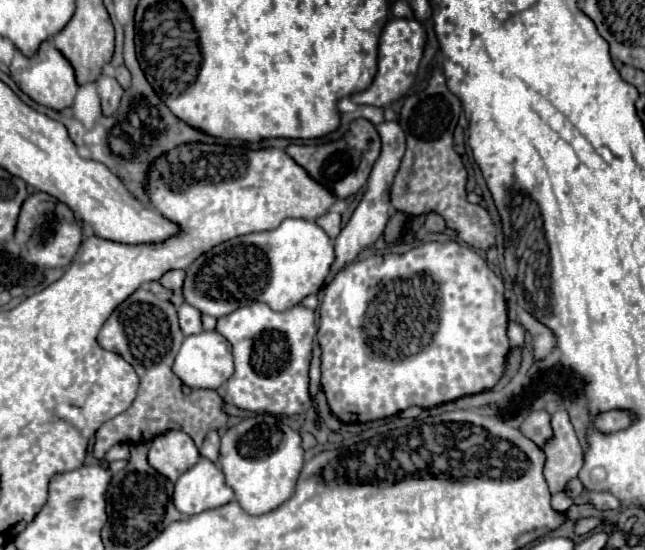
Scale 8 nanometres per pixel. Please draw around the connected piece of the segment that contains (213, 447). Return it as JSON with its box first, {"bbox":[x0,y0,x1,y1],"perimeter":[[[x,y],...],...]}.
{"bbox":[200,430,220,462],"perimeter":[[[210,430],[204,438],[204,444],[200,448],[200,454],[212,462],[218,460],[218,450],[220,450],[220,436],[216,430]]]}

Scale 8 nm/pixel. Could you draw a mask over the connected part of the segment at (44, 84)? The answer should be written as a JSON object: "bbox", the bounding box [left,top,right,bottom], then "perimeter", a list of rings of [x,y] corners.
{"bbox":[10,40,78,110],"perimeter":[[[44,40],[34,56],[24,56],[20,50],[16,50],[14,60],[10,64],[10,72],[18,88],[30,96],[34,102],[54,108],[54,110],[64,110],[74,102],[74,96],[78,92],[78,82],[72,64],[66,60],[66,56],[54,48],[52,40]]]}

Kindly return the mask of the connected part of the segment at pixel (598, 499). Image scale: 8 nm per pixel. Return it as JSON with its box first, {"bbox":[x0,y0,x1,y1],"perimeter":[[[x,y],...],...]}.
{"bbox":[574,492,620,510],"perimeter":[[[584,492],[574,498],[574,504],[590,504],[598,510],[618,510],[620,502],[610,492]]]}

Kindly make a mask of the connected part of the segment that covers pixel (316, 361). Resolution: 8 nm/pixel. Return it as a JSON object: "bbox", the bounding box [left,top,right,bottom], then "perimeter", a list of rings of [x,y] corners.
{"bbox":[310,344,320,398],"perimeter":[[[314,344],[314,358],[312,358],[312,366],[310,366],[310,392],[312,392],[312,398],[318,392],[318,384],[320,384],[320,346]]]}

